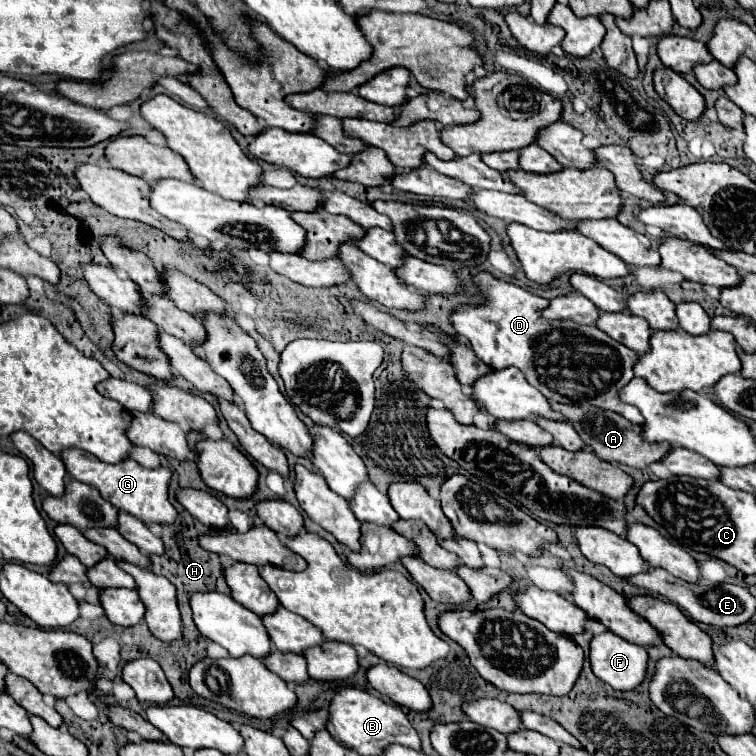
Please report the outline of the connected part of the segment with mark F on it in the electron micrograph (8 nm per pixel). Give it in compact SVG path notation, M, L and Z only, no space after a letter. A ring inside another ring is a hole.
M610 630L590 640L588 658L592 672L616 690L632 690L646 676L646 650L638 644L626 642Z

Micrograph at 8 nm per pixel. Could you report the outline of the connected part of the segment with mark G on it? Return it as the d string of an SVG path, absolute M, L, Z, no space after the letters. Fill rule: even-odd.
M66 448L62 452L62 462L66 466L66 472L94 488L98 488L100 496L108 500L112 506L116 506L122 512L128 512L144 522L174 522L176 510L168 500L168 484L170 484L170 470L164 466L158 468L144 468L132 458L122 460L120 464L104 464L102 460L96 460L96 456L88 456L88 452L80 452L80 448Z

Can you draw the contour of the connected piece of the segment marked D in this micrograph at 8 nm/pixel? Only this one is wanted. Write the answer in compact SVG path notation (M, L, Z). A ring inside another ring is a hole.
M488 272L478 274L474 280L482 290L484 302L480 306L458 308L452 314L452 324L454 324L458 334L466 336L472 342L474 354L486 366L490 366L494 370L508 368L508 366L520 368L520 372L524 372L526 380L534 388L544 392L544 396L552 402L572 404L572 406L596 406L596 408L602 408L602 410L618 412L620 416L628 418L630 422L644 424L644 416L640 414L640 410L636 410L630 404L624 404L618 398L622 384L628 384L632 380L632 366L640 358L636 352L632 352L624 344L616 342L606 332L598 330L596 326L582 326L582 324L576 324L576 322L570 322L570 320L544 320L542 310L548 308L548 300L544 300L544 298L540 298L540 296L536 296L536 294L532 294L532 292L520 288L520 286L502 282Z

